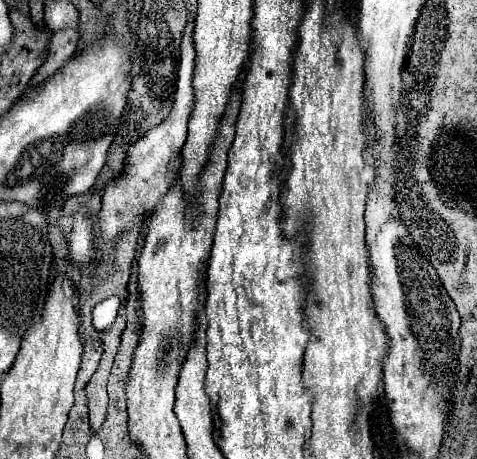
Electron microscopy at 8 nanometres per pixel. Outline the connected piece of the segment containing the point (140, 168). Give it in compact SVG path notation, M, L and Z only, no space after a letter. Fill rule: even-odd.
M188 22L184 28L184 38L180 46L180 68L178 68L178 82L176 82L176 94L174 94L174 108L170 116L156 128L148 130L146 136L142 136L138 142L130 146L128 152L128 164L120 178L112 180L102 198L102 210L100 210L100 228L102 228L102 240L108 244L118 234L126 232L134 226L134 218L142 212L150 214L156 202L166 194L172 182L170 164L178 158L180 148L186 142L188 132L188 120L194 108L194 66L196 66L196 54L194 54L194 22Z

